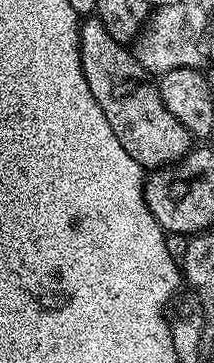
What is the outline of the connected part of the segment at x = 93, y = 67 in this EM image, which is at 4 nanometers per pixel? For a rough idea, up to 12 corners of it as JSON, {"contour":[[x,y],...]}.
{"contour":[[96,18],[79,62],[123,150],[152,170],[194,137],[161,89]]}

